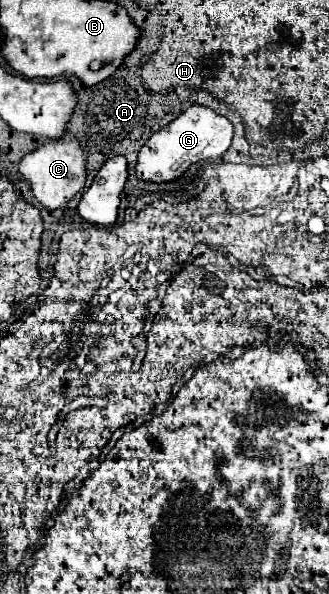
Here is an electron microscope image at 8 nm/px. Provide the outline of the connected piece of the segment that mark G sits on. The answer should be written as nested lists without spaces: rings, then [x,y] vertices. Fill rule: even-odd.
[[[193,104],[179,118],[169,122],[165,128],[155,132],[139,150],[135,162],[135,174],[141,180],[149,182],[171,182],[177,180],[193,162],[201,160],[219,160],[219,156],[231,146],[233,124],[219,116],[213,108]]]

